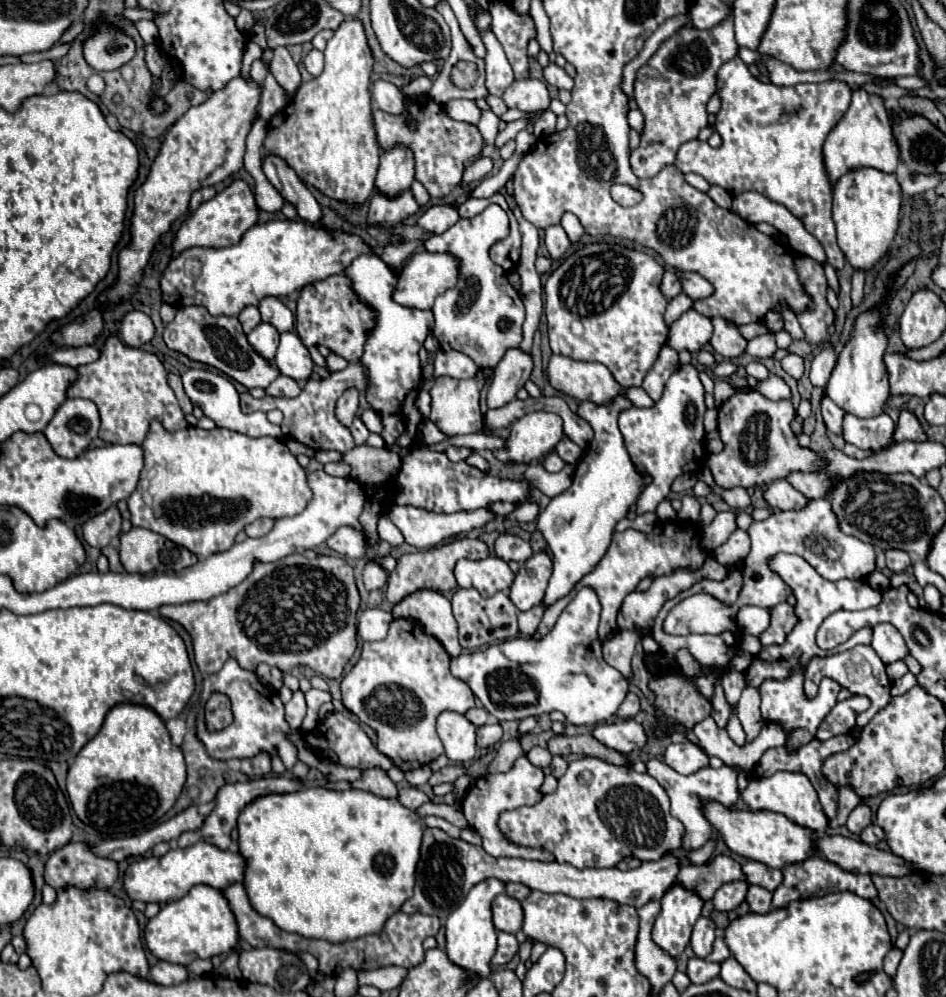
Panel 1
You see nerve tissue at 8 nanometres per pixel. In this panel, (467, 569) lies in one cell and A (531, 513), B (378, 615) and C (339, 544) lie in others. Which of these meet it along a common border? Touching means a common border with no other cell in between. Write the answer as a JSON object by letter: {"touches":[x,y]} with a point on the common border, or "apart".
{"A":"apart","B":"apart","C":"apart"}

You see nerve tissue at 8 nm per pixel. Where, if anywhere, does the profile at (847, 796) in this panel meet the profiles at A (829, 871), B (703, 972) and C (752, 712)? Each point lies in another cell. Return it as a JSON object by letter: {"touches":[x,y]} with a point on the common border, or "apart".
{"A":"apart","B":"apart","C":"apart"}

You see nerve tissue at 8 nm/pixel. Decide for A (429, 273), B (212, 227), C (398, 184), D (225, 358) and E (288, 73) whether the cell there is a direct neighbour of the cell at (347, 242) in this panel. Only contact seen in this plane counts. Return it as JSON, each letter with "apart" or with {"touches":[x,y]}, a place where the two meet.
{"A":"apart","B":{"touches":[214,247]},"C":"apart","D":{"touches":[207,310]},"E":"apart"}

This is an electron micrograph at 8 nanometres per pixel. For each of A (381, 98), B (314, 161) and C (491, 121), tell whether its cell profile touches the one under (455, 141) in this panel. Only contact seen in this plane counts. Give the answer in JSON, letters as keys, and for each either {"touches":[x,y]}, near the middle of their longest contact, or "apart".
{"A":{"touches":[391,112]},"B":{"touches":[374,131]},"C":{"touches":[480,133]}}

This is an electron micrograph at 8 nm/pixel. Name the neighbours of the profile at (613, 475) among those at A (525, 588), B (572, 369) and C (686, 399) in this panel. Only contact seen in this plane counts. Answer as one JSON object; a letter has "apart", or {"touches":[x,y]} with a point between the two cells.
{"A":{"touches":[550,575]},"B":{"touches":[608,403]},"C":{"touches":[629,456]}}

